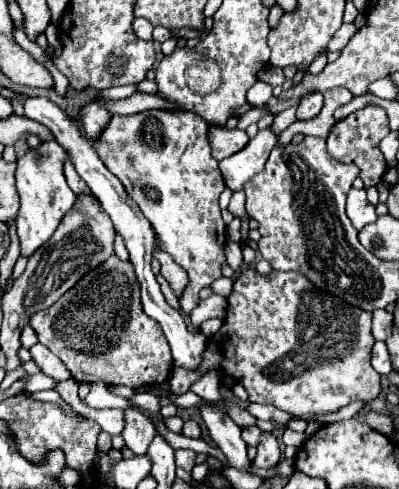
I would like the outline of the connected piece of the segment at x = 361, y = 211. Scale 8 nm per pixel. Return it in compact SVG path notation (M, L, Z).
M350 188L346 194L346 214L356 230L364 228L366 224L378 218L374 206L366 200L366 190L356 190L356 188Z

